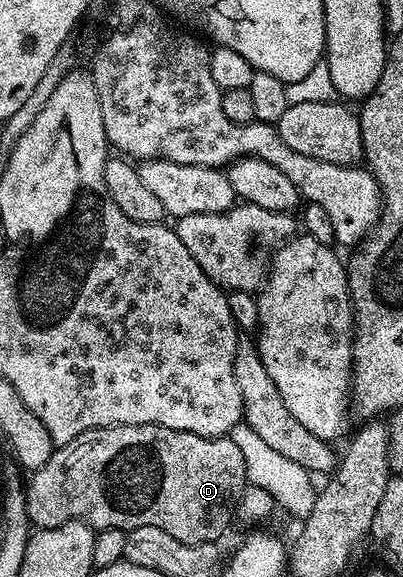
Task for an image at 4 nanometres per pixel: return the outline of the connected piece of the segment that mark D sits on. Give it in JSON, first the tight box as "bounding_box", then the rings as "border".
{"bounding_box":[25,425,249,545],"border":[[[162,425],[92,429],[73,444],[58,448],[53,458],[30,477],[25,490],[27,515],[37,529],[59,527],[68,521],[83,521],[94,531],[159,527],[159,531],[167,531],[167,535],[175,535],[175,539],[188,545],[220,542],[233,516],[239,513],[249,480],[243,455],[232,436],[200,437]]]}

